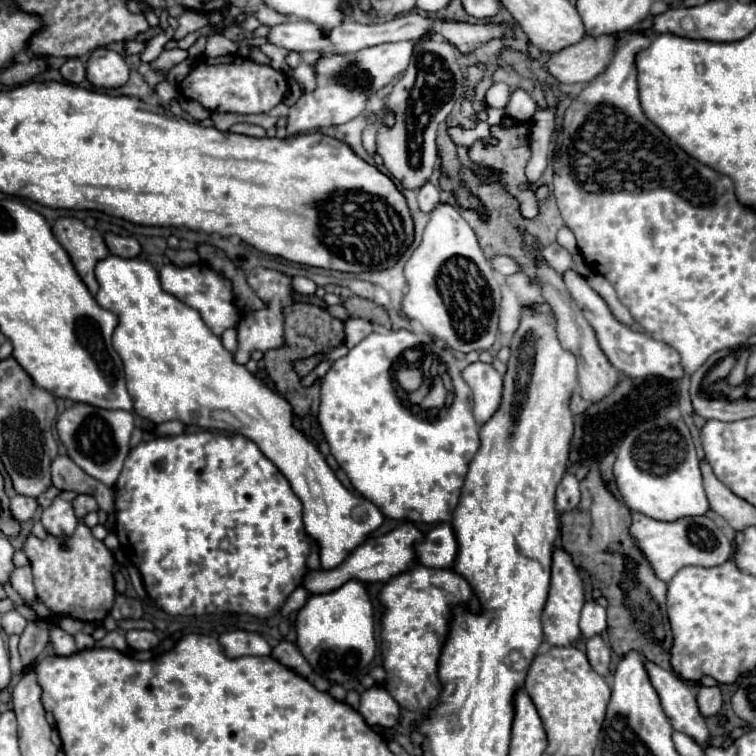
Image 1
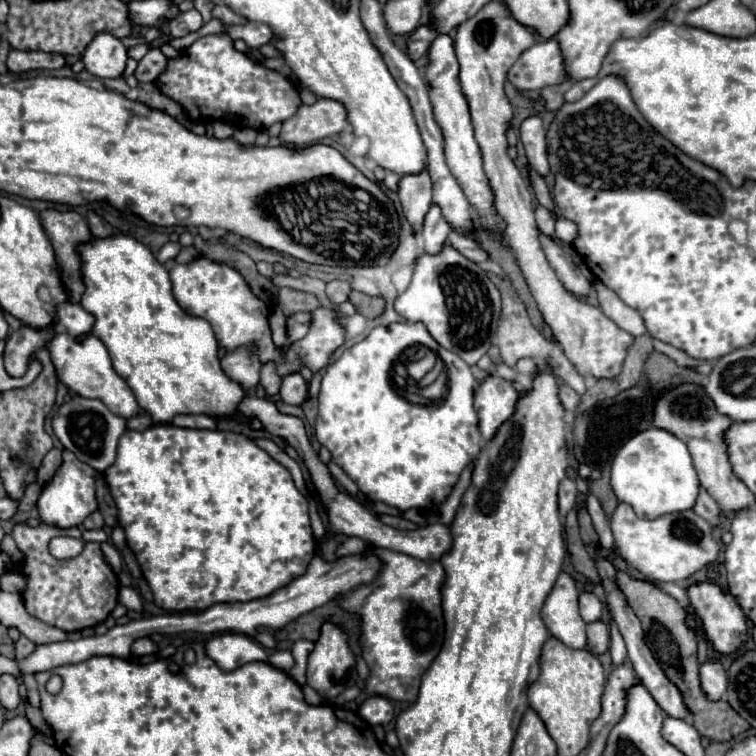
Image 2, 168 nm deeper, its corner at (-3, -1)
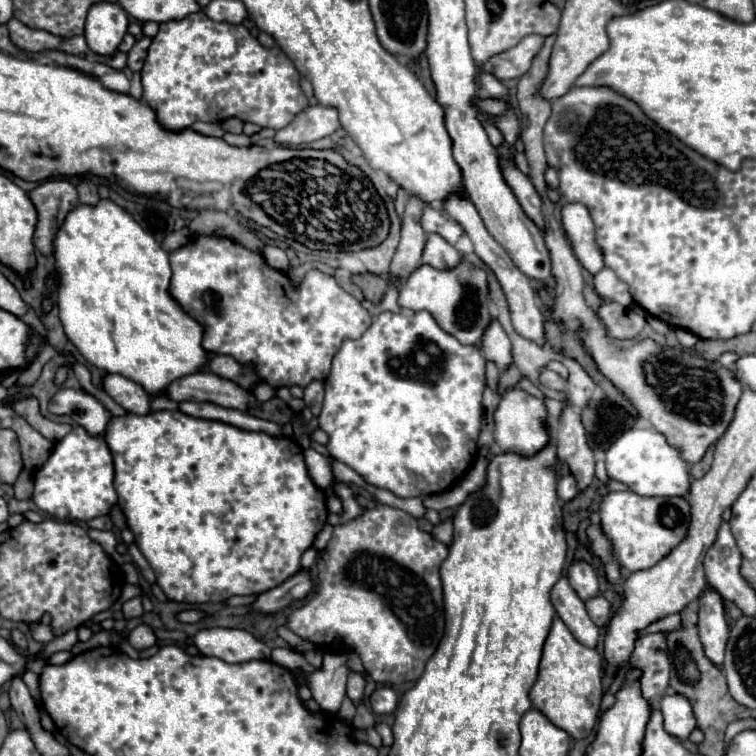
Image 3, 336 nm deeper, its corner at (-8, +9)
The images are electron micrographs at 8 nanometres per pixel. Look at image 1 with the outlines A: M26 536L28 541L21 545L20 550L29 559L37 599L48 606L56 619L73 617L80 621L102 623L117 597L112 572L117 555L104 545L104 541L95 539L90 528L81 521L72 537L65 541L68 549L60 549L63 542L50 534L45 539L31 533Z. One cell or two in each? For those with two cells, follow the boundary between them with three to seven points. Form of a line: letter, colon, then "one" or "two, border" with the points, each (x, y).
A: one

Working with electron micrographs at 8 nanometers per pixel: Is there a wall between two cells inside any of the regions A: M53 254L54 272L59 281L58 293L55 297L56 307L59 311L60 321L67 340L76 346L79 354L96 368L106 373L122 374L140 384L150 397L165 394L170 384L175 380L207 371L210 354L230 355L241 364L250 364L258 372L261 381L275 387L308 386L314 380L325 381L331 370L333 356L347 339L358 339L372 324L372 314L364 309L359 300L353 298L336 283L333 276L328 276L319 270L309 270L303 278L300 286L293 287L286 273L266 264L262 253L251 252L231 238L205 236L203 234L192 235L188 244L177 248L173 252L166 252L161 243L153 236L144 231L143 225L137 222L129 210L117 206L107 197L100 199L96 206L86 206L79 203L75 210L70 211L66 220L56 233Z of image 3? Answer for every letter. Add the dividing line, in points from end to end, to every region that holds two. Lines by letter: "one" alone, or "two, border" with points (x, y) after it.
A: two, border (169, 253), (169, 293), (201, 325), (201, 344), (210, 353)

